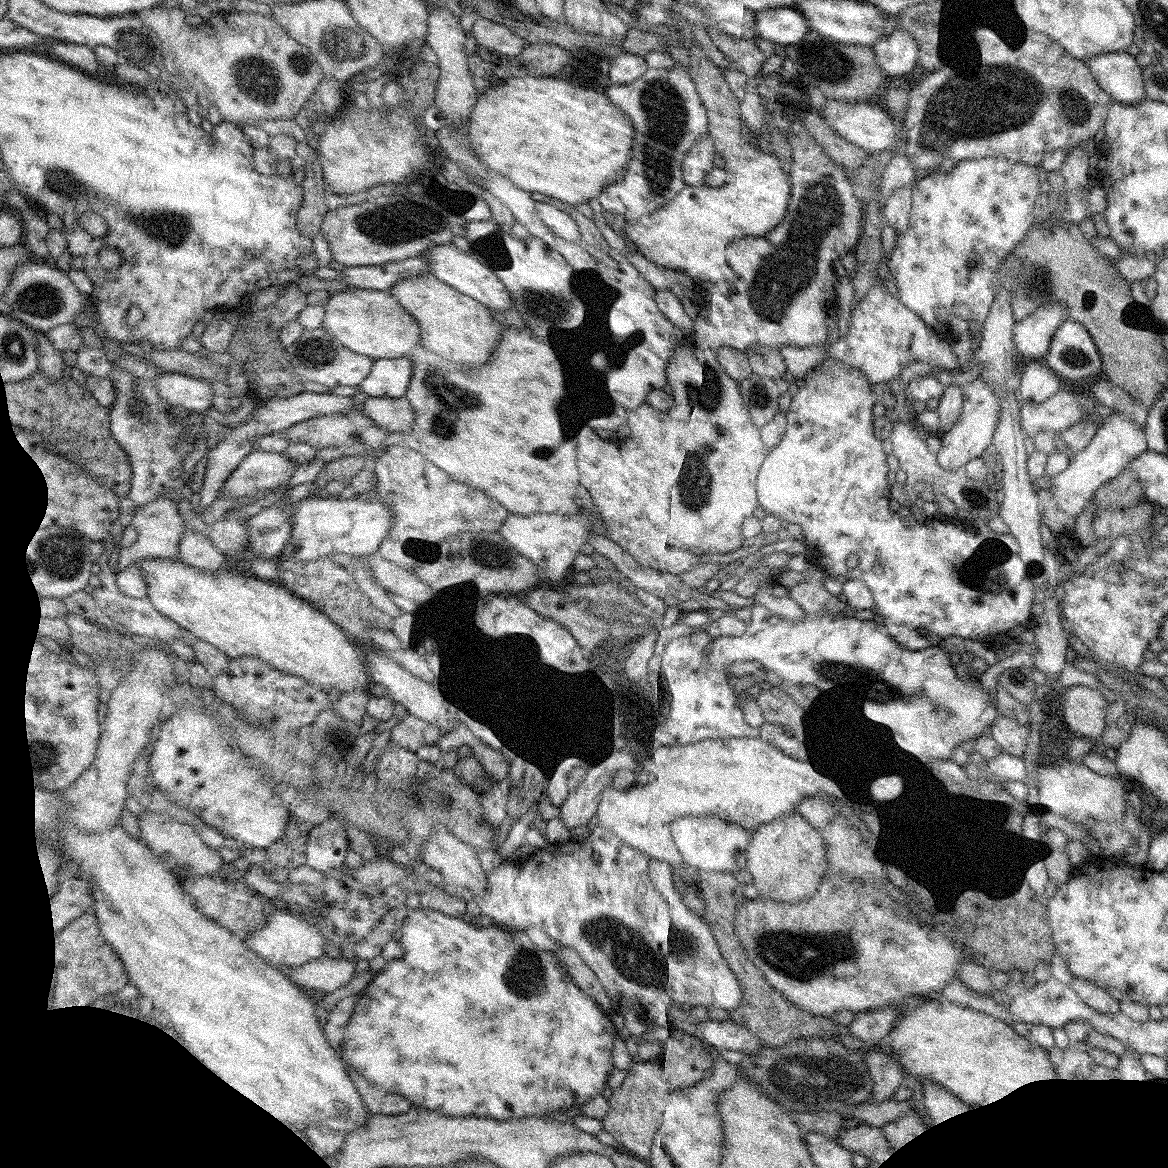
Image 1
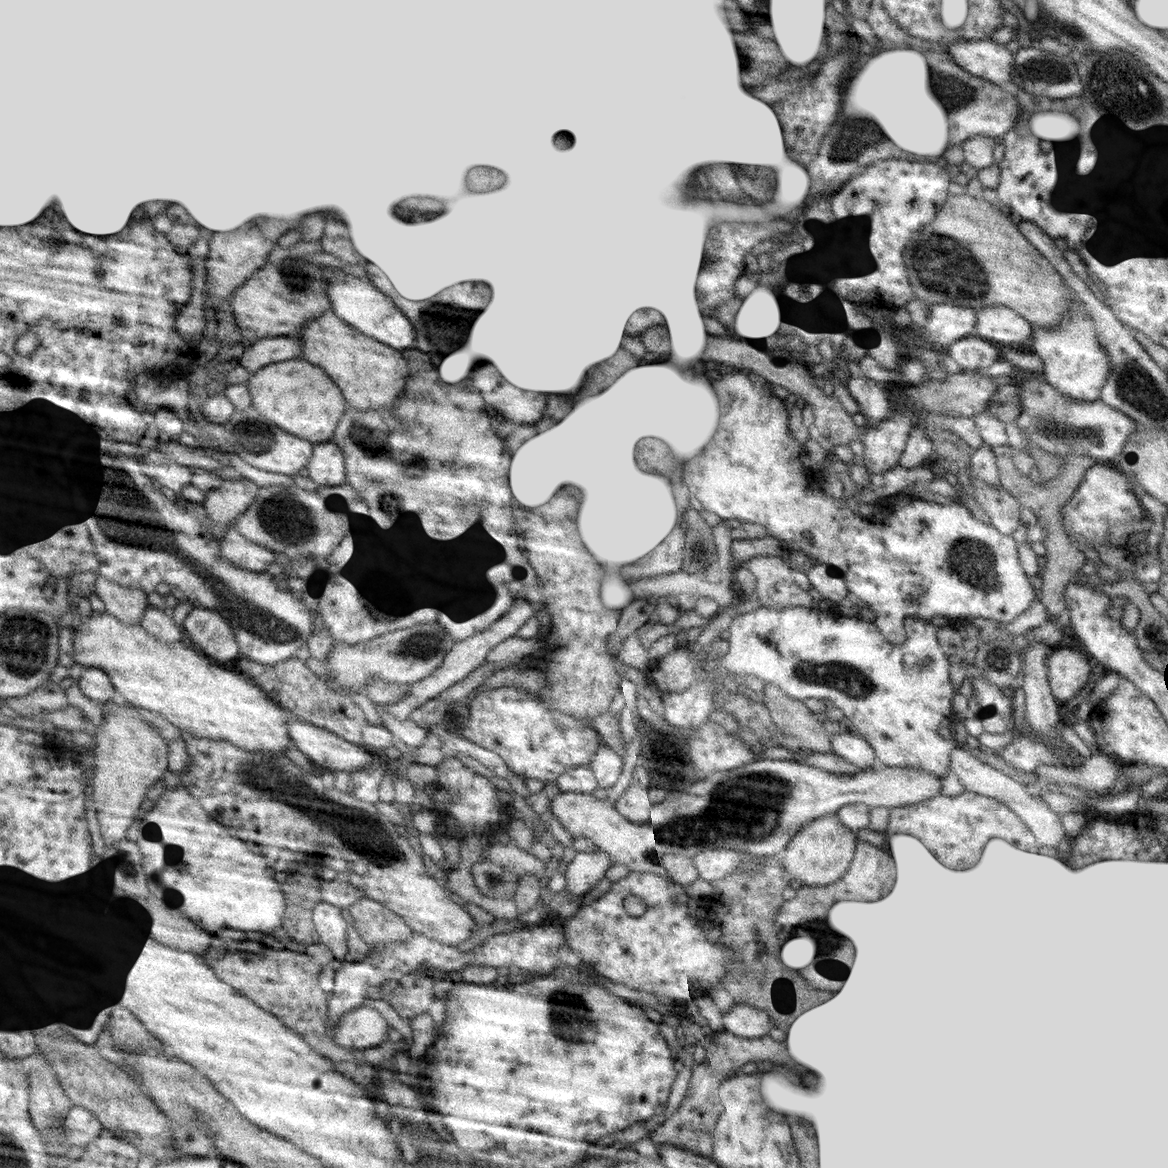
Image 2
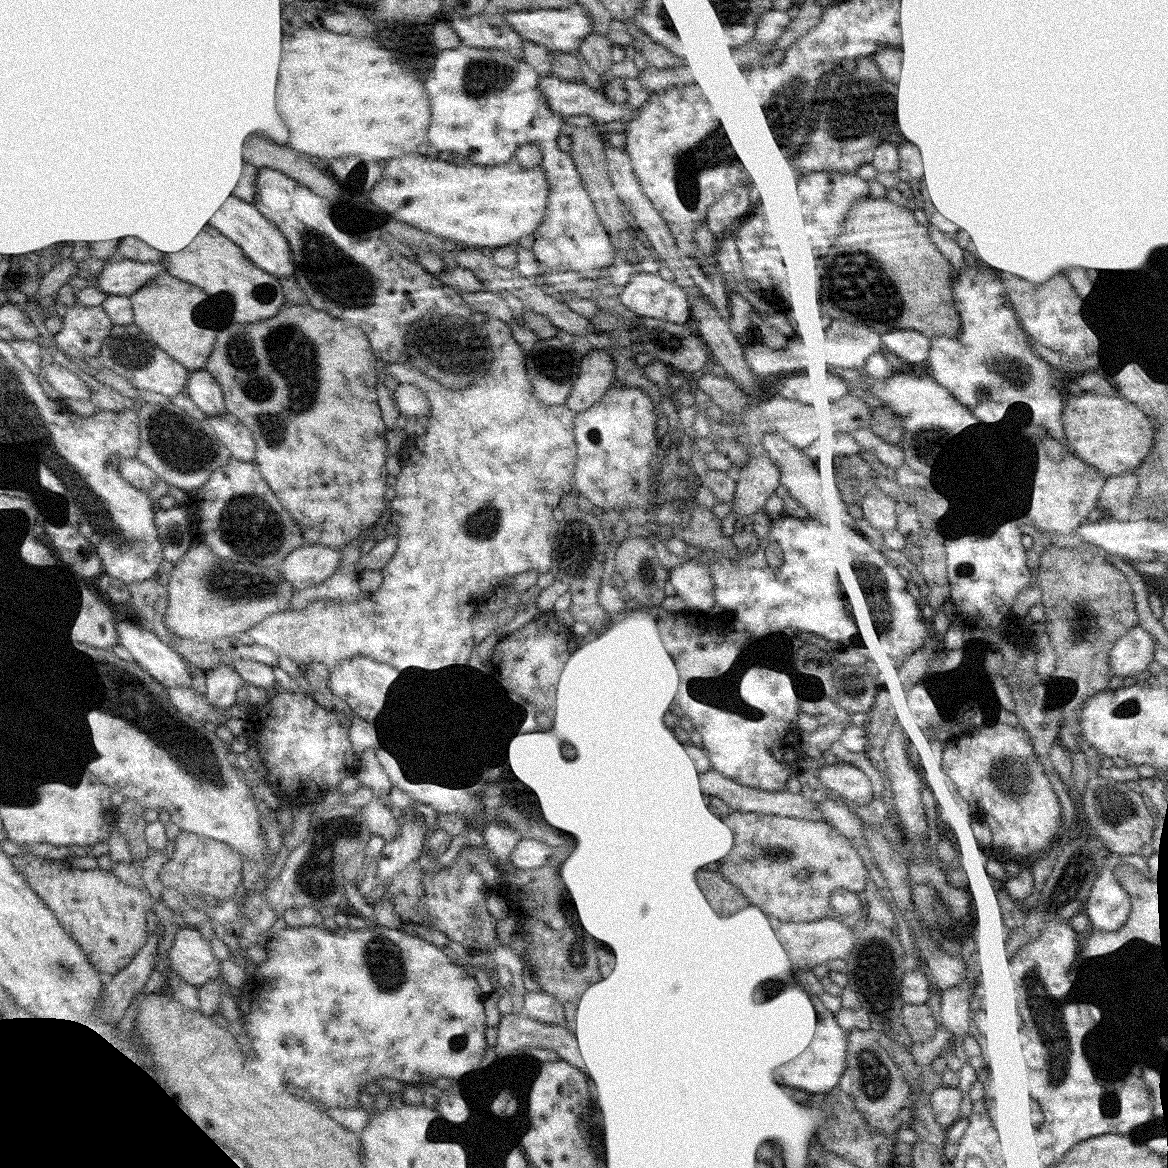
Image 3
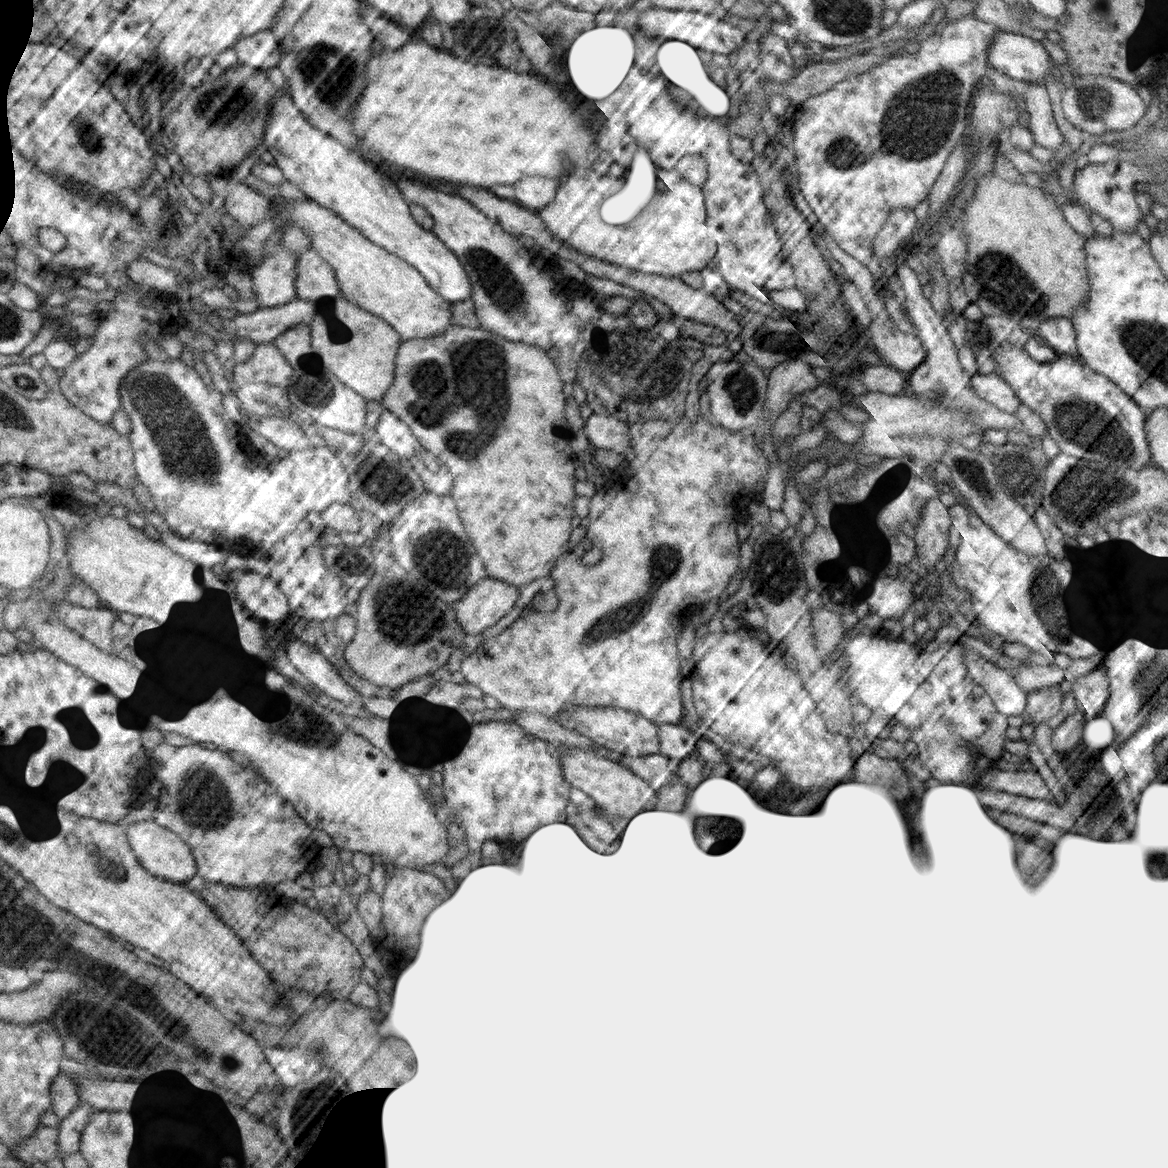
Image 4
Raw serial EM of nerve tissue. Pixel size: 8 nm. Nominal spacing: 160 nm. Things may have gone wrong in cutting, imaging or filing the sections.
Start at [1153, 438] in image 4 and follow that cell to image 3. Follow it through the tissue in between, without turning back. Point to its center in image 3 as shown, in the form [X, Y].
[1052, 489]

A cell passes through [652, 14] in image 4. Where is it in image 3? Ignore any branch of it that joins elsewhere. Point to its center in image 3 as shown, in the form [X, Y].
[561, 31]

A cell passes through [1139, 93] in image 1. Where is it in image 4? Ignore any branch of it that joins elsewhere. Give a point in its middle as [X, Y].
[1025, 60]

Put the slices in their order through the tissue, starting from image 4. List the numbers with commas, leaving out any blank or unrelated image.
4, 3, 2, 1

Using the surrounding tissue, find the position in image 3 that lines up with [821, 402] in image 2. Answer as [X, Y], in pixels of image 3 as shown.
[713, 409]

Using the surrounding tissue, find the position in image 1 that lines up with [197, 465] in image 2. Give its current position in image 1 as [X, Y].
[242, 383]

